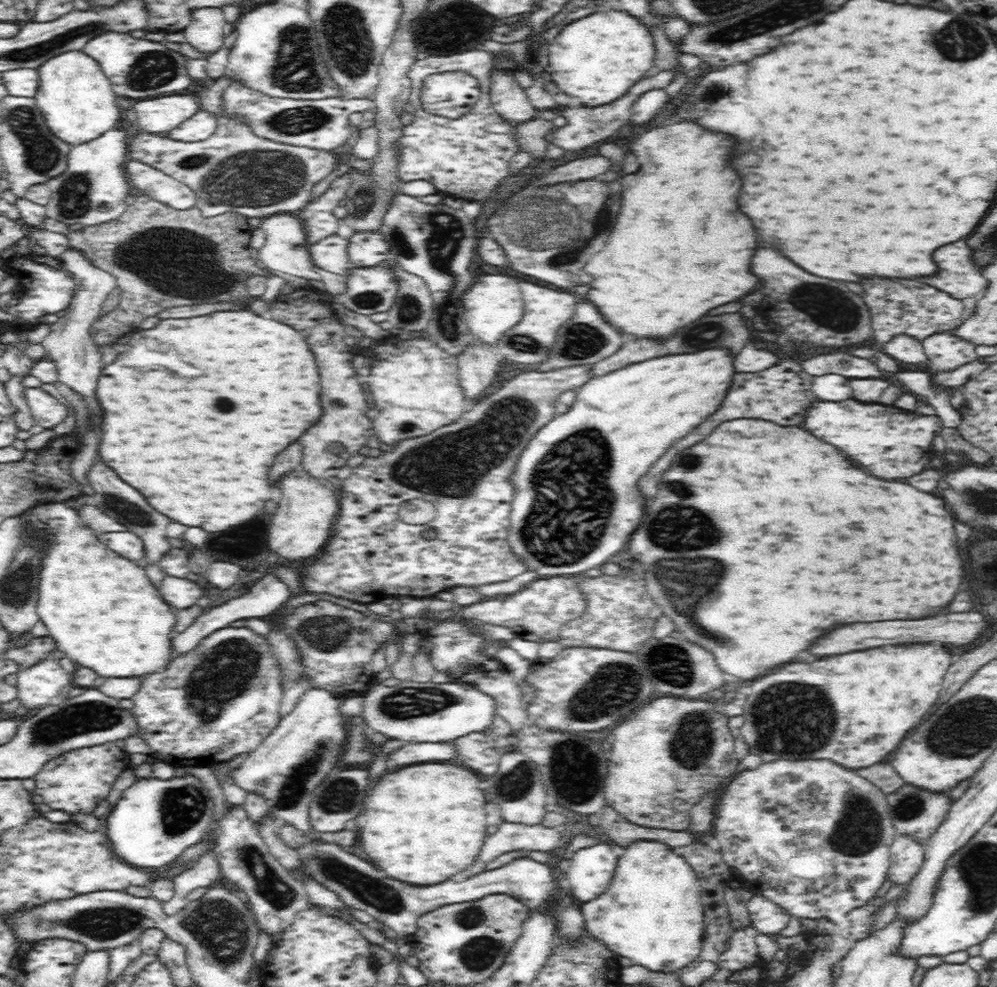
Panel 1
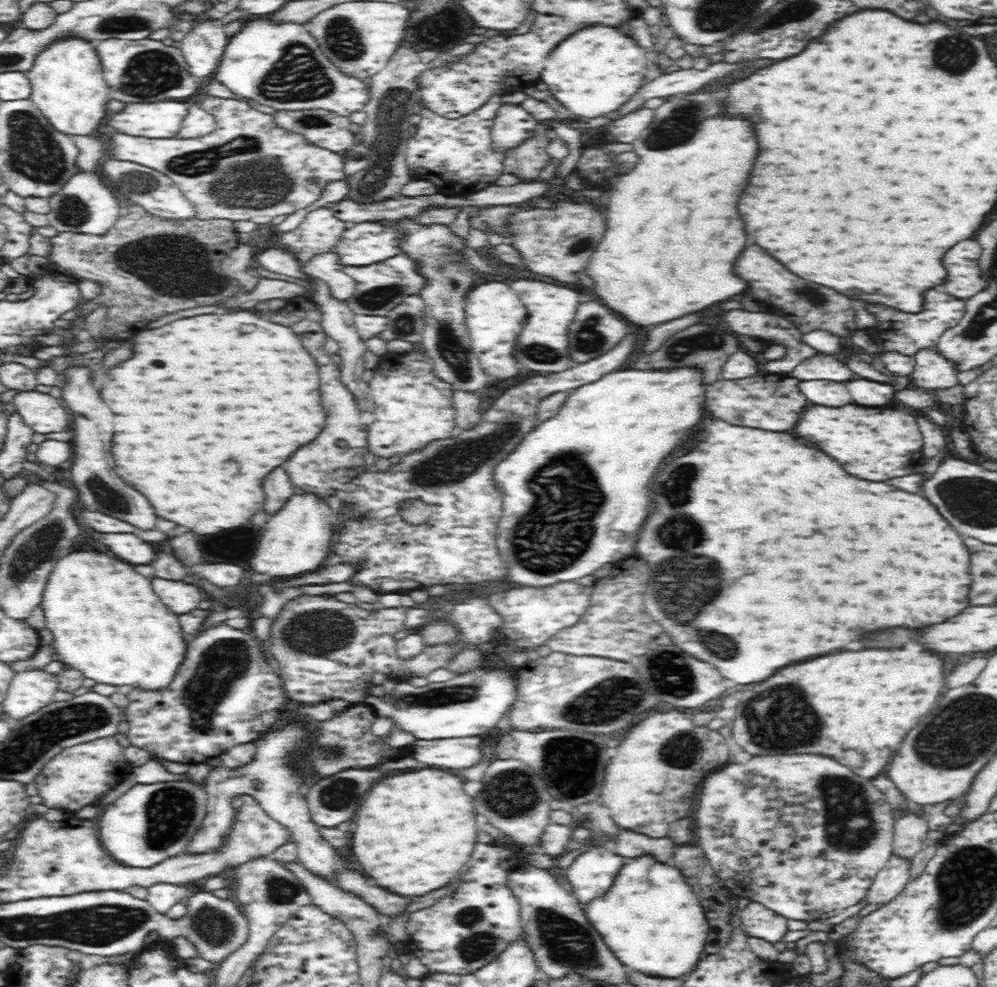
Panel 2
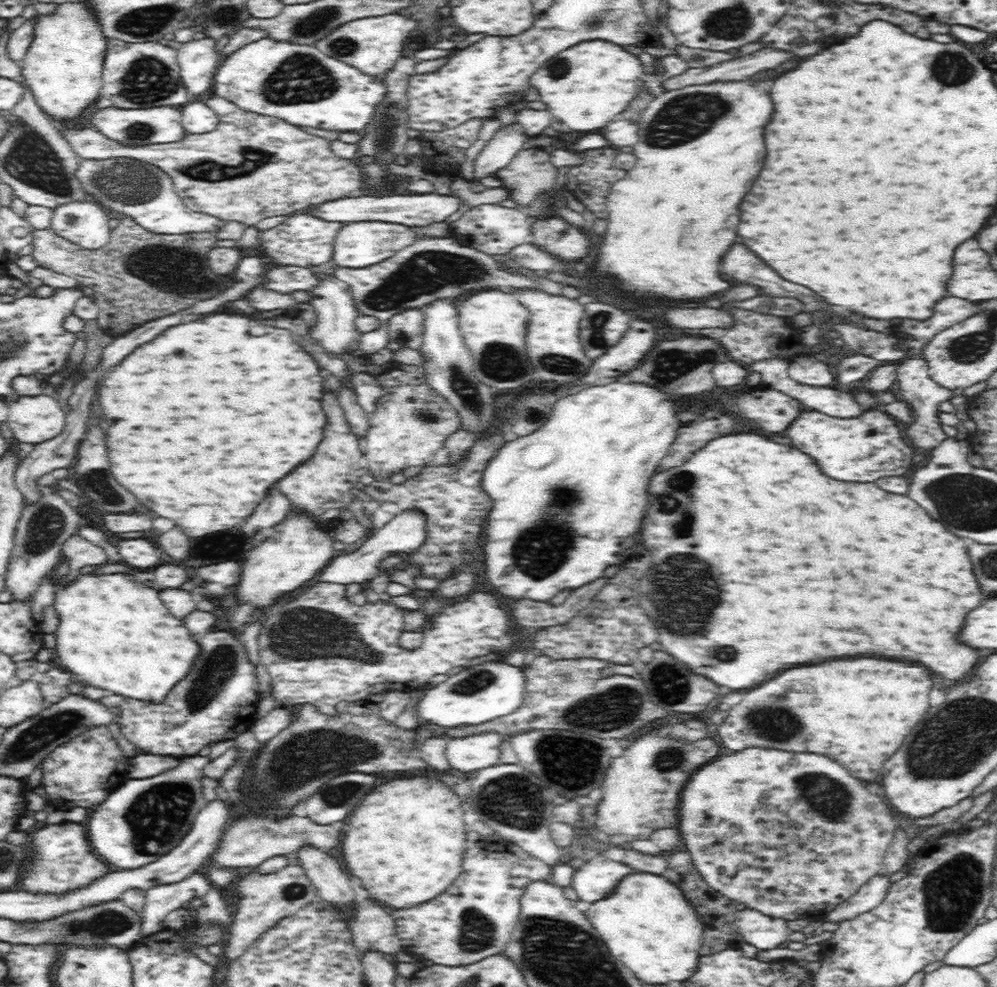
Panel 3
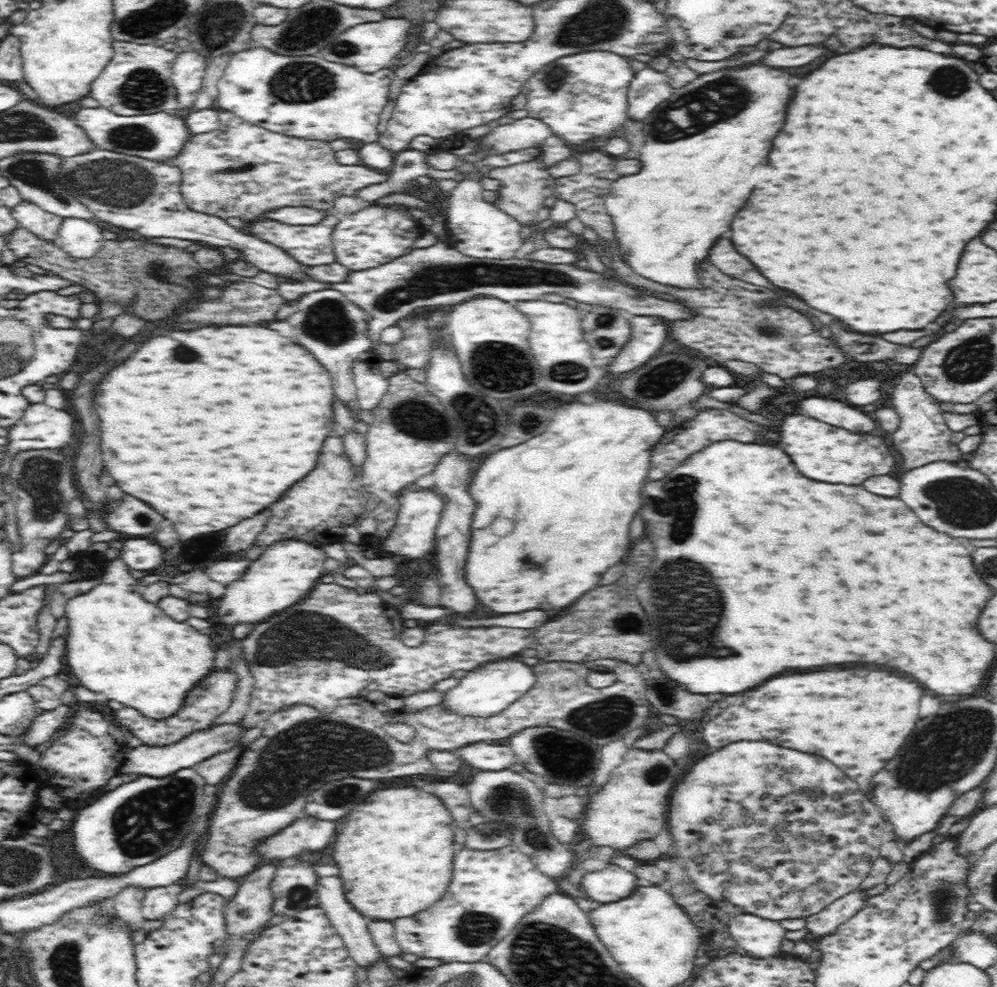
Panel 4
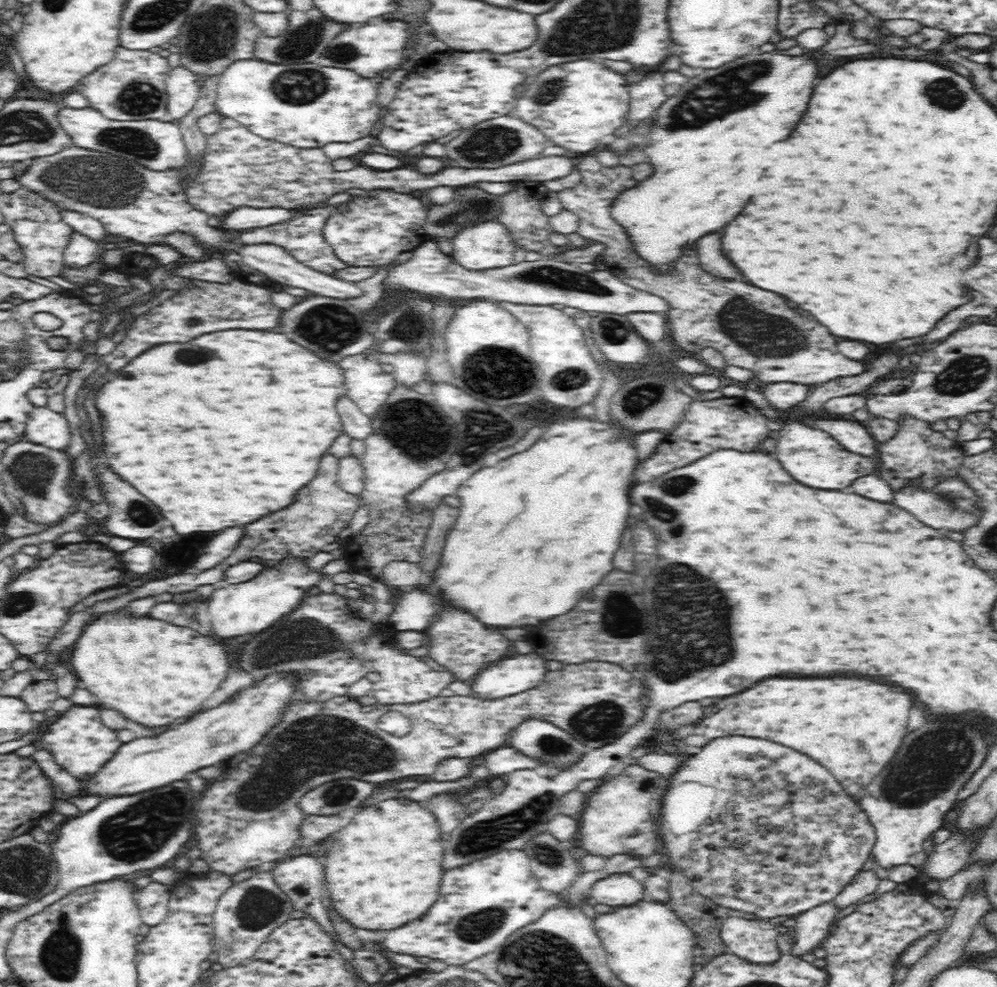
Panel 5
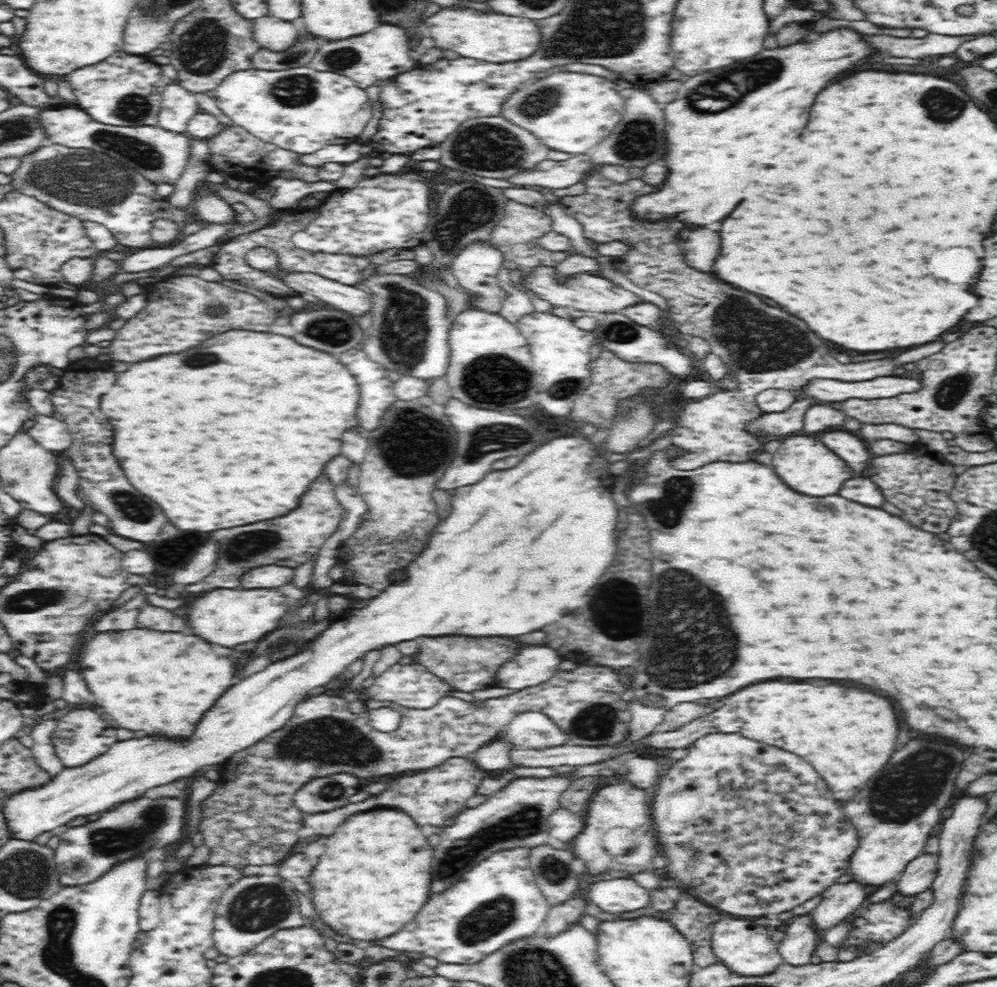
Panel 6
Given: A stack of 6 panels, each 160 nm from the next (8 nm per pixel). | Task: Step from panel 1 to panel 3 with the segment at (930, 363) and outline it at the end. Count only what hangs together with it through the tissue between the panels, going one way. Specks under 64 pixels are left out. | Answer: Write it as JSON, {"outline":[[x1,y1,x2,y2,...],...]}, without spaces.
{"outline":[[906,360,902,366,896,368,896,384,898,384,898,394,896,396,910,406,912,416,914,416,914,418,911,418,912,422,908,424,903,436,910,440,910,446,916,450,917,454,930,453,949,438,946,432,942,430,942,422,940,422,938,414,941,413,940,404,952,398,952,391,946,391,945,388,930,380,926,368,924,368,926,366,924,362,925,360]]}

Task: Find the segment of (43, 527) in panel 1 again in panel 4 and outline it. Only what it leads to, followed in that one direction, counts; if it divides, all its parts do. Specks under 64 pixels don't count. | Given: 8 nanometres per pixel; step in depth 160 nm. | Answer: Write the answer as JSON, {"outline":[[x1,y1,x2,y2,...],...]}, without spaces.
{"outline":[[112,560,110,576,106,570,104,584,96,586,90,594,80,594,68,601,65,607,68,633,64,662,74,672,79,685,104,694,108,696,107,700,116,700,126,708,134,708,146,718,166,720,178,714,184,708,190,690,200,686,200,682,214,672,216,648,208,634,200,634,188,624,176,624,154,604,144,602,142,596,134,592,136,584,138,582,132,578,130,568,122,560]]}

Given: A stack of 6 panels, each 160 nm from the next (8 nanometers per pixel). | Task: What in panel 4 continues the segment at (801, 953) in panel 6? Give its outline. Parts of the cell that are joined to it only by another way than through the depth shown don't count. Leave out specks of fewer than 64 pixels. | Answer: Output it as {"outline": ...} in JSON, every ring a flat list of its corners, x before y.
{"outline":[[856,891,849,892,846,896,837,897,832,901,832,904,827,904,820,912,812,913,807,917,806,930,810,936,826,936,832,934,839,924,854,916,863,905,863,902,868,898,865,892]]}

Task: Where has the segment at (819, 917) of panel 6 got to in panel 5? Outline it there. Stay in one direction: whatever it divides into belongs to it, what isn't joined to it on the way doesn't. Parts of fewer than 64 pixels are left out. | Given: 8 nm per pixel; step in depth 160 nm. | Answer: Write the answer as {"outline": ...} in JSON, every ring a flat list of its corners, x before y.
{"outline":[[861,871,845,884,839,893,830,901,837,910,844,910,846,906,854,906,868,894,872,895,879,884,880,878,872,871]]}

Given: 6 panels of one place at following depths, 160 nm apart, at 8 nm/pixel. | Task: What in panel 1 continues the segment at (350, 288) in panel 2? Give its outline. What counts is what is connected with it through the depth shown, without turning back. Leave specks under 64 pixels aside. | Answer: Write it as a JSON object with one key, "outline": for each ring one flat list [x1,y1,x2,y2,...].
{"outline":[[336,234,320,240,315,247,310,247,309,255,315,268,336,274,346,280,349,276,348,271,353,266,348,260,347,246,347,239]]}

